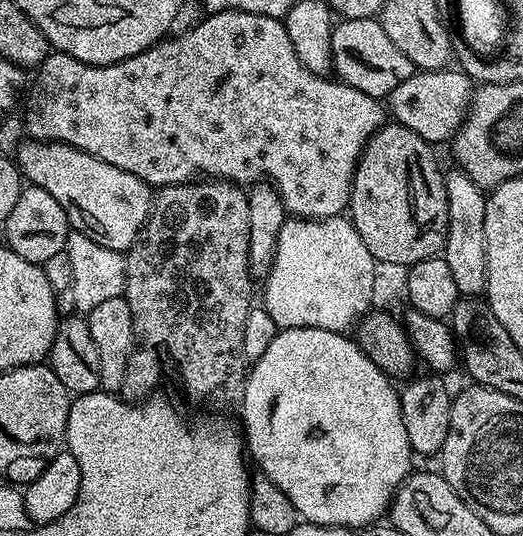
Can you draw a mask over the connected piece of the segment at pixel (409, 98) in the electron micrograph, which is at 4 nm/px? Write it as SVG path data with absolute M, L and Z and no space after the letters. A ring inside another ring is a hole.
M451 68L416 71L409 79L397 83L397 87L393 87L393 91L389 94L390 116L392 113L395 116L392 118L398 124L409 127L409 131L417 131L421 139L432 143L450 142L455 132L463 126L473 92L472 78L468 77L462 68Z

